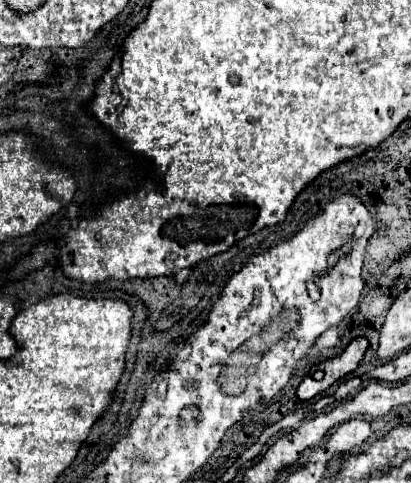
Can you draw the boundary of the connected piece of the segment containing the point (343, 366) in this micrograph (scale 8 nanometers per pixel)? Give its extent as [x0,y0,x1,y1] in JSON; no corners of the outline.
[298,337,370,401]

